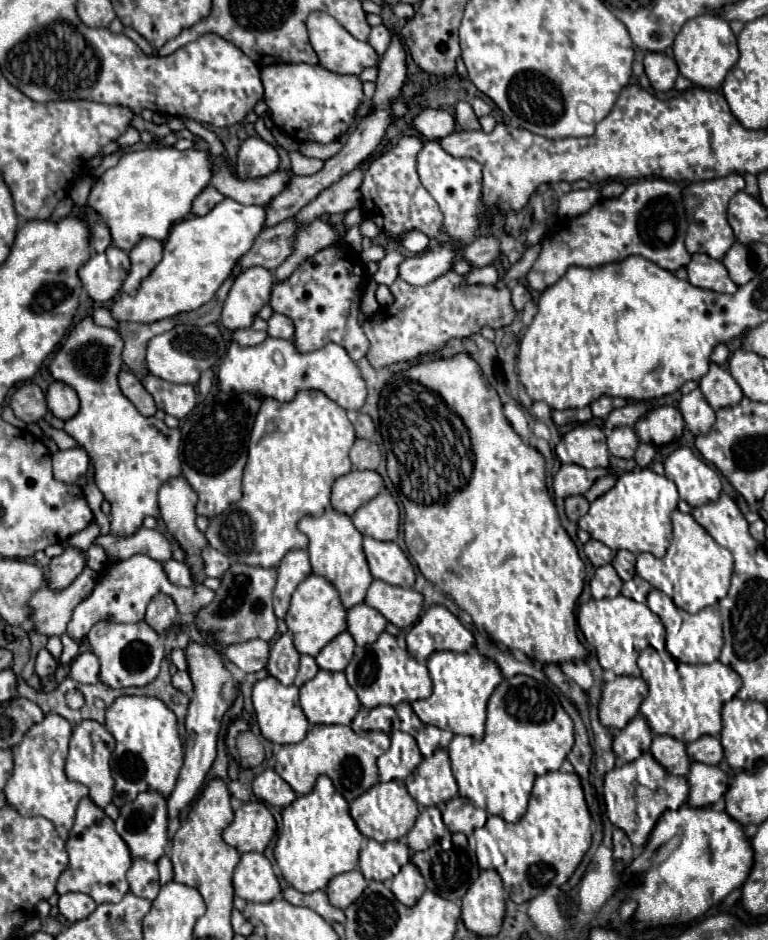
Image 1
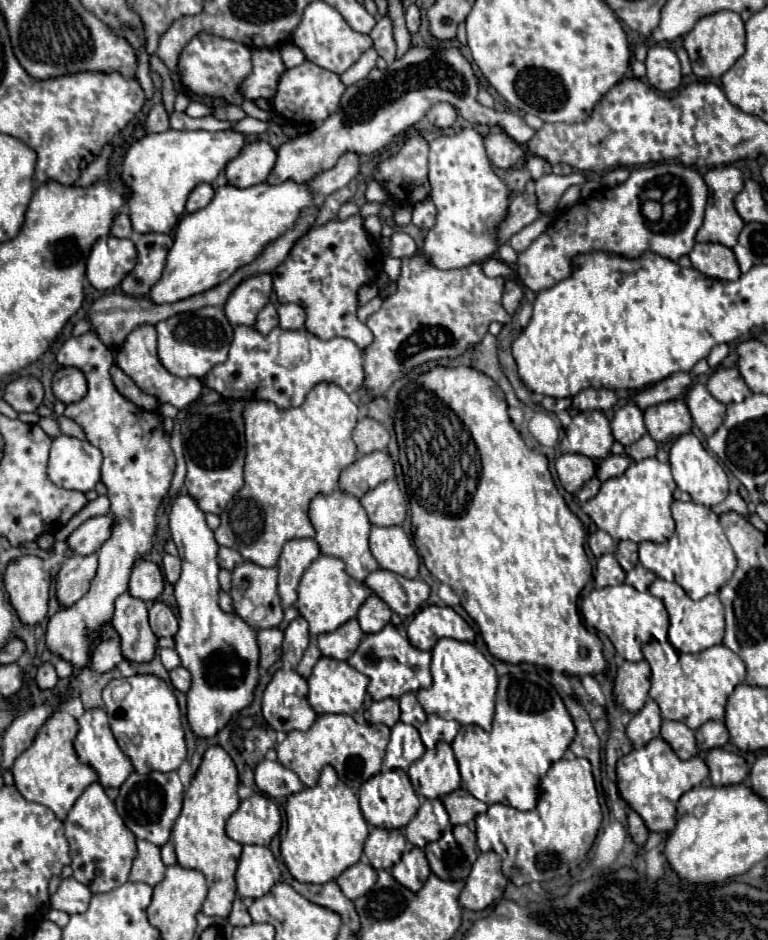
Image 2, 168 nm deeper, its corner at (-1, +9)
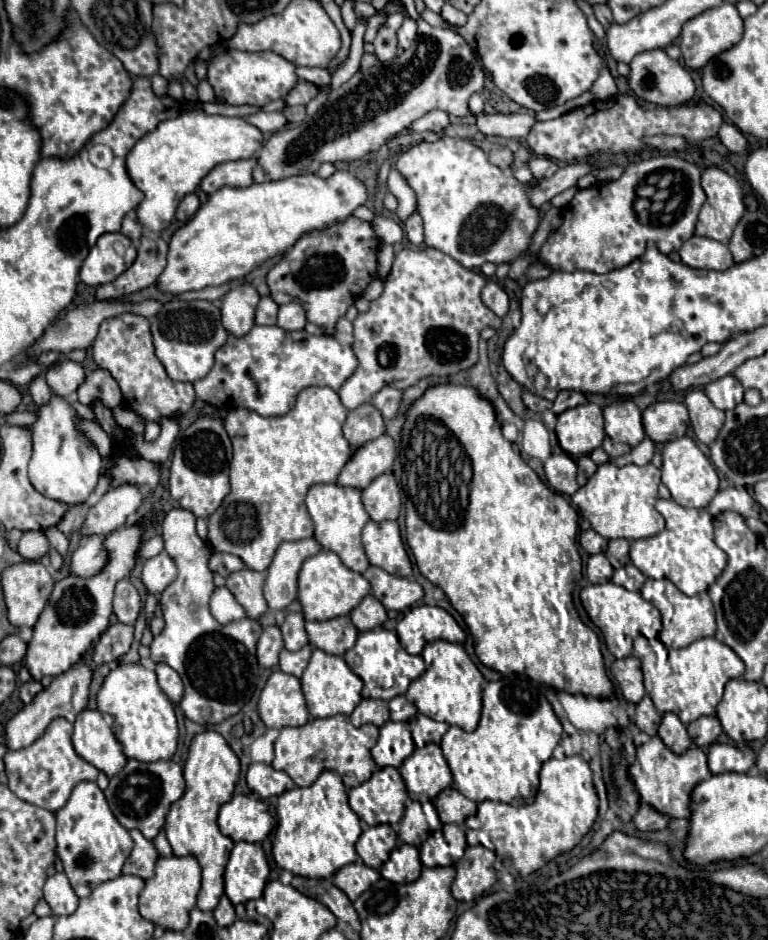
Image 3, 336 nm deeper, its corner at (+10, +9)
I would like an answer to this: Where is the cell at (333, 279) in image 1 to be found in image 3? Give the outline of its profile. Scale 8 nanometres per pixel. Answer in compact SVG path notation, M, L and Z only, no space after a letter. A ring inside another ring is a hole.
M355 216L321 232L305 234L285 252L281 262L269 270L267 284L271 288L271 298L277 304L299 298L307 312L307 320L323 326L327 334L333 334L337 318L345 316L347 308L363 296L367 284L375 278L379 244L371 224Z

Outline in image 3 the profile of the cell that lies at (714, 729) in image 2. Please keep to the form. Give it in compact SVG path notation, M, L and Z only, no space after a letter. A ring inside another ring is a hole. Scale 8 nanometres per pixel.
M701 716L697 720L693 720L689 726L689 736L691 740L701 746L701 748L707 748L711 744L717 742L717 736L721 734L721 722L717 716Z

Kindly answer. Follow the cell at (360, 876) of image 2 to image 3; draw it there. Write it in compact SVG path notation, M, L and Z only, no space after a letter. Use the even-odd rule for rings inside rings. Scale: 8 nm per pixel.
M361 860L343 866L335 876L333 882L337 888L341 888L349 900L359 898L359 894L363 894L371 884L375 884L381 878L379 870L365 866Z

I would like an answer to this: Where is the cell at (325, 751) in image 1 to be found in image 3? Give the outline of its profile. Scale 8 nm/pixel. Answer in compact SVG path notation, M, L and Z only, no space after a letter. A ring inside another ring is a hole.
M337 714L331 718L313 718L305 726L283 728L275 742L275 760L271 766L287 772L297 786L311 786L323 770L339 774L347 788L359 786L377 770L377 764L371 758L371 746L375 744L379 730L375 726L355 728L347 720L347 716Z

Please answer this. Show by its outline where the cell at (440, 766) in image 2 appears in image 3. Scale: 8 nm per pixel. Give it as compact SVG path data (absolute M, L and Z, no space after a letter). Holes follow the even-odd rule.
M427 744L425 748L415 750L399 766L399 774L405 780L409 796L417 802L429 802L453 784L451 770L437 744Z

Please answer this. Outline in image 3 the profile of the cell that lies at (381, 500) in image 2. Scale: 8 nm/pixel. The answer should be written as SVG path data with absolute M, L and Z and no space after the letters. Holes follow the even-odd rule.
M393 474L377 476L363 490L363 506L369 512L371 520L397 520L401 510L401 492Z

